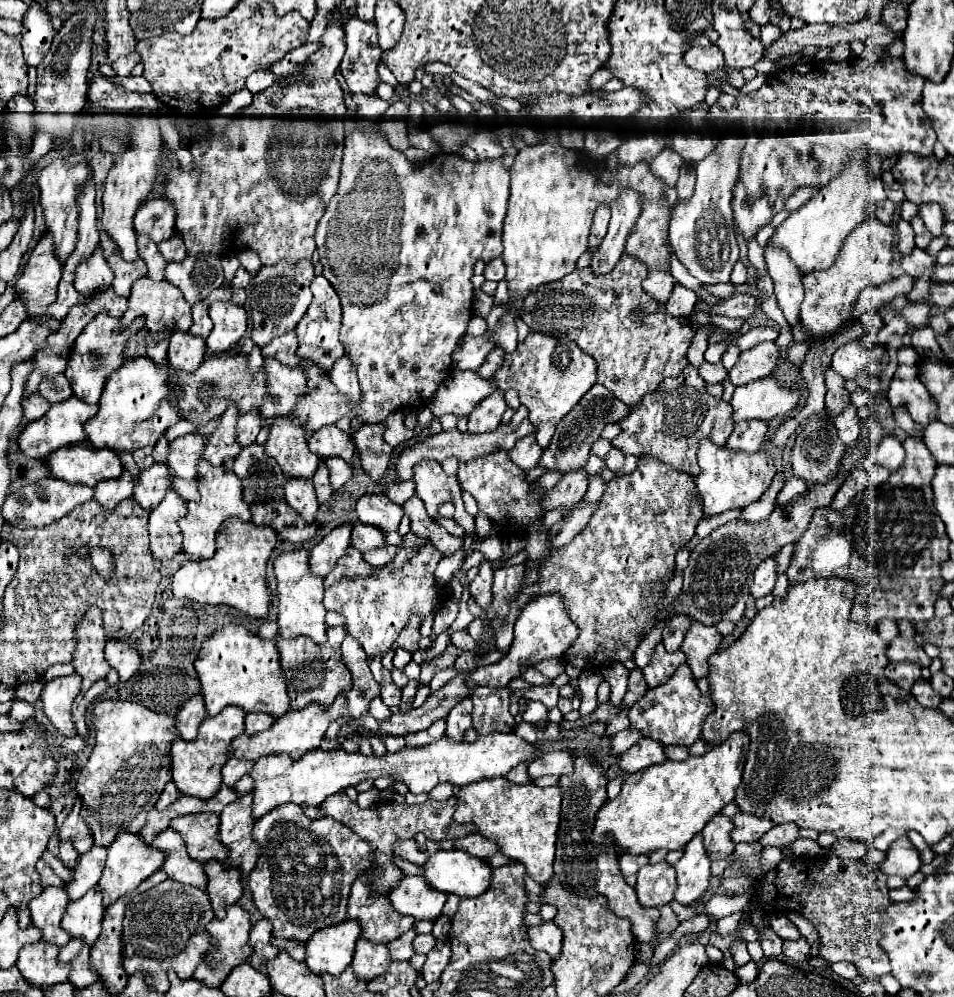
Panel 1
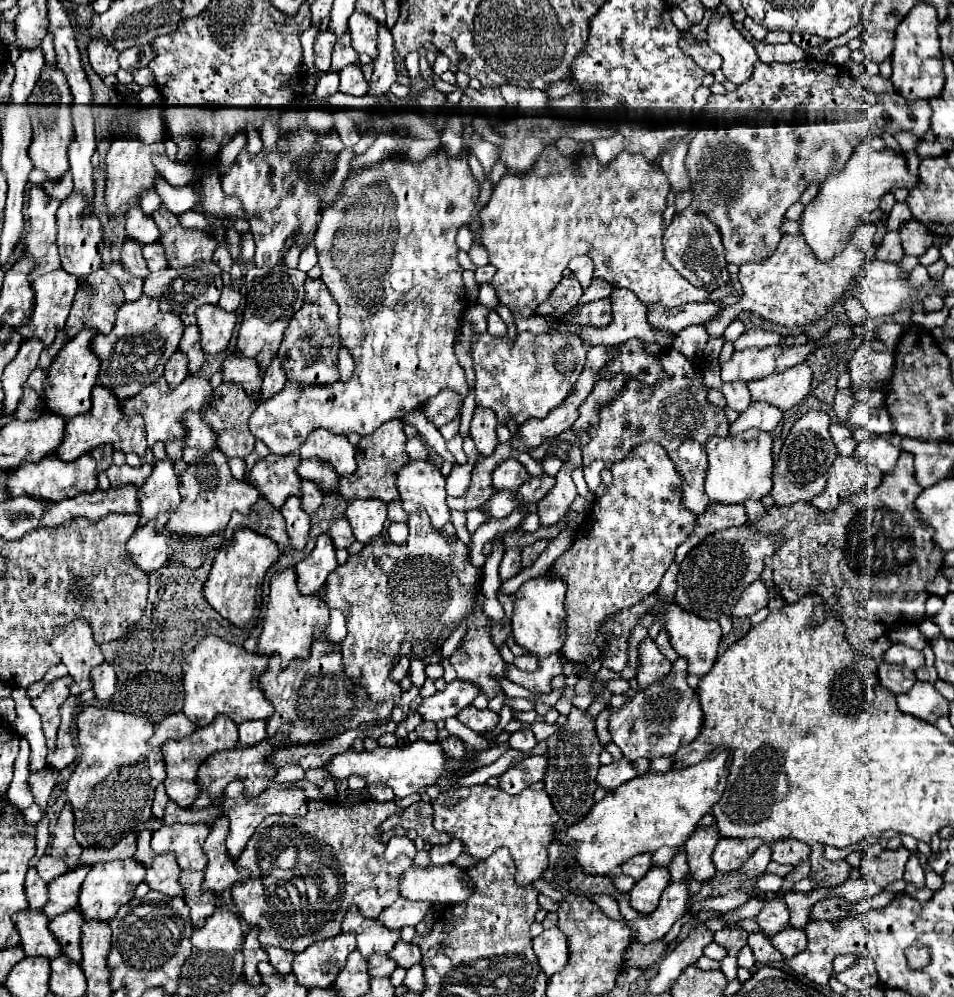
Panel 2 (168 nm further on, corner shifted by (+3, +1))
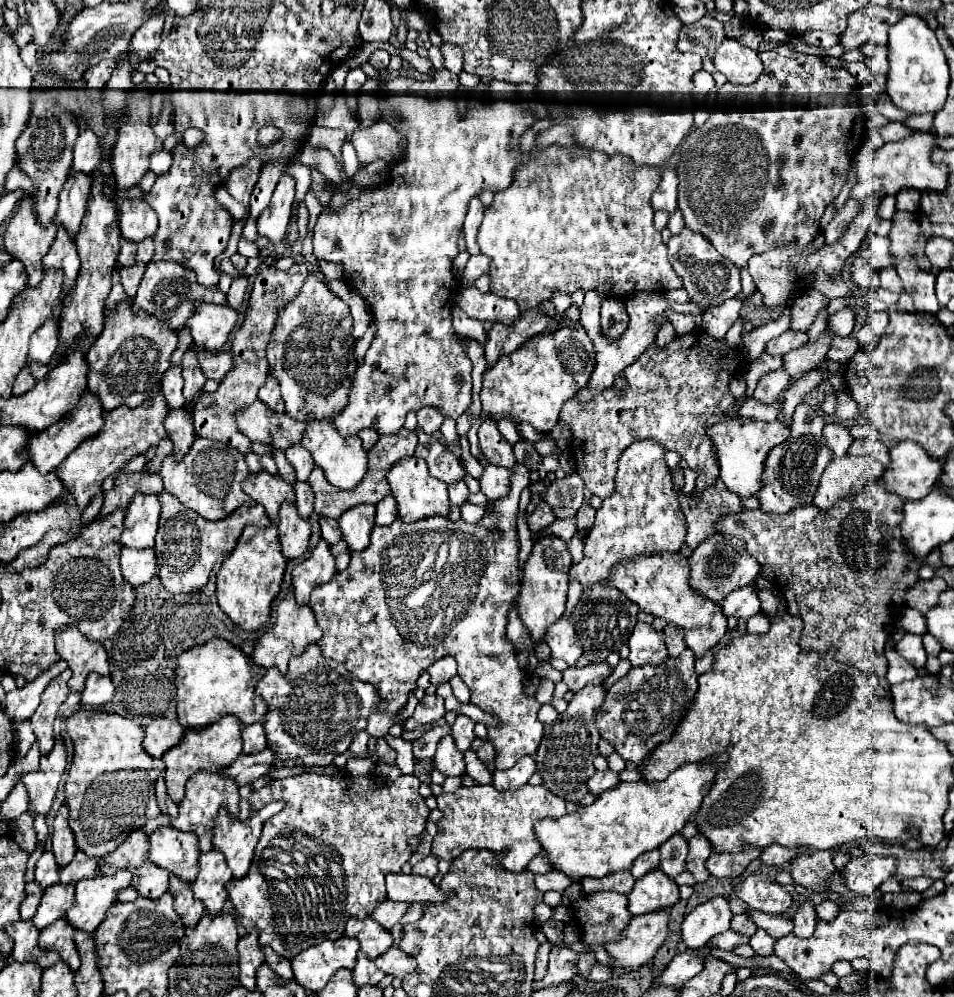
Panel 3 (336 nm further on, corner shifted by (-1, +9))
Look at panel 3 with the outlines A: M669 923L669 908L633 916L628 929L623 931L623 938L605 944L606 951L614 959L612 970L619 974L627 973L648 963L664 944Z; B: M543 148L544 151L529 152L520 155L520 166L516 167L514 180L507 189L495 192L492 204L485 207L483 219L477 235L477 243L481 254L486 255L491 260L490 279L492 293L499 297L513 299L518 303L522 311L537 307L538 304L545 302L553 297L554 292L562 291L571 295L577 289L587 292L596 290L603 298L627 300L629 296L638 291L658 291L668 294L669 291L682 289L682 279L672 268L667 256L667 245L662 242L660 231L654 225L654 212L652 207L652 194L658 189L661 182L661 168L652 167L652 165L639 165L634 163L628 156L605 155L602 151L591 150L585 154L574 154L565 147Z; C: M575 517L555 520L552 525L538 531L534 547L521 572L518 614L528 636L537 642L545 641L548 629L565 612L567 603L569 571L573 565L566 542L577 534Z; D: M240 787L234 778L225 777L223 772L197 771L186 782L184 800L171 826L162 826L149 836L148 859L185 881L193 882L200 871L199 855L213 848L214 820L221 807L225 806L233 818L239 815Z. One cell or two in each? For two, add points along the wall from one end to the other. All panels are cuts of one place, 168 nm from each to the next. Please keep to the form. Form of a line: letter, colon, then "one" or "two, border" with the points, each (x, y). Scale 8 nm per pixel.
A: one
B: one
C: two, border (535, 537), (556, 535), (565, 542)
D: two, border (170, 826), (180, 830), (191, 831), (196, 836), (201, 851)

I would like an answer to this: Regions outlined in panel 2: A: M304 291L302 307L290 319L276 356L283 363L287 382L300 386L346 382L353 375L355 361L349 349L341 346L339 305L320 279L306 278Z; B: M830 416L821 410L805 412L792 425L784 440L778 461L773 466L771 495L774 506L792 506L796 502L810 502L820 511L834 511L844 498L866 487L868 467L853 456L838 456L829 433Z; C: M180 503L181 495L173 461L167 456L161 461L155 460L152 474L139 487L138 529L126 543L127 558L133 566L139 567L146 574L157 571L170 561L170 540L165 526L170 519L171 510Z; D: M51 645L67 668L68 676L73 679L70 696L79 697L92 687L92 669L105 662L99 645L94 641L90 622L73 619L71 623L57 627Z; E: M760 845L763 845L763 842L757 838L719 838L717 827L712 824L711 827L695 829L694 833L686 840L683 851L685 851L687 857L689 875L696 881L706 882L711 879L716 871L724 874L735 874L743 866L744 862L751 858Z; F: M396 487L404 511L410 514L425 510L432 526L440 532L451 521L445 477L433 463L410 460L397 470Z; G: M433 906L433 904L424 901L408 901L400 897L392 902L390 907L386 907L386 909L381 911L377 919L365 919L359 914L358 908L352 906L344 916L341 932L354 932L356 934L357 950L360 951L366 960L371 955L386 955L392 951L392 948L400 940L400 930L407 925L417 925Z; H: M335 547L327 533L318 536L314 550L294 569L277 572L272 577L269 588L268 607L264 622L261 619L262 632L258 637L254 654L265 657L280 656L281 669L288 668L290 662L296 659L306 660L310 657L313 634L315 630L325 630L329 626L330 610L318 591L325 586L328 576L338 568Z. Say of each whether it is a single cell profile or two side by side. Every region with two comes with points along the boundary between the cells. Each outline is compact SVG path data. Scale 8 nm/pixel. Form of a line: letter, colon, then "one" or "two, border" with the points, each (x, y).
A: two, border (341, 346), (337, 352), (337, 370), (340, 379)
B: two, border (837, 455), (827, 470), (825, 486), (810, 501)
C: two, border (138, 529), (150, 521), (157, 531), (164, 530)
D: one
E: two, border (719, 838), (711, 853), (711, 861), (716, 870)
F: one
G: two, border (377, 918), (388, 929), (399, 930)
H: two, border (293, 569), (297, 589), (304, 595), (311, 593), (317, 595)

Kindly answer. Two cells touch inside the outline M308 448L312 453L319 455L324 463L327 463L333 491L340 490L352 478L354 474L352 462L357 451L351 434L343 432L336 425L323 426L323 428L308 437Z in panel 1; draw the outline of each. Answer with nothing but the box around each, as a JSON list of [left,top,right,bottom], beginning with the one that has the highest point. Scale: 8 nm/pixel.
[[308,425,356,463],[323,457,354,490]]

